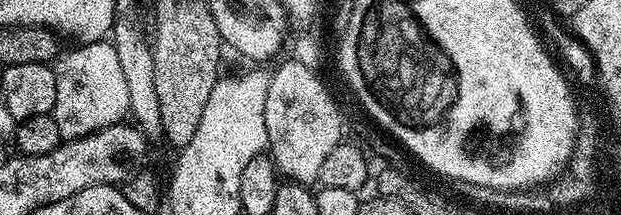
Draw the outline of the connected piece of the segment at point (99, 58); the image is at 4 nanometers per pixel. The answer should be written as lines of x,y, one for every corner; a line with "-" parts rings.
111,43
80,44
72,53
64,52
54,62
53,68
57,79
57,103
53,116
63,141
118,125
130,114
129,86

